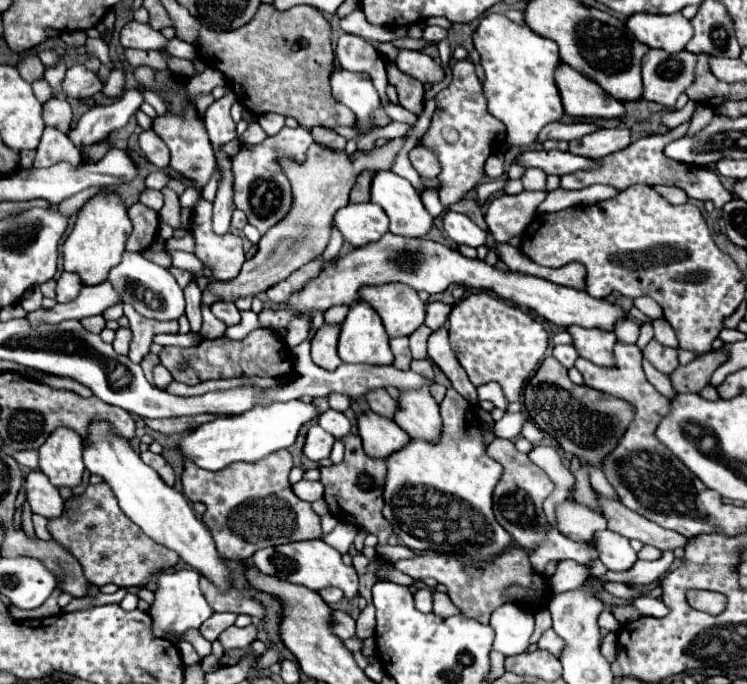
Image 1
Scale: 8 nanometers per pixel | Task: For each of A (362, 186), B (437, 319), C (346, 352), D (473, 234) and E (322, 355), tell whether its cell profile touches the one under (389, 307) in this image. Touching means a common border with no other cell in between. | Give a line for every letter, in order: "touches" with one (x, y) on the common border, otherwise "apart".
A: apart
B: touches (425, 313)
C: touches (377, 314)
D: apart
E: apart

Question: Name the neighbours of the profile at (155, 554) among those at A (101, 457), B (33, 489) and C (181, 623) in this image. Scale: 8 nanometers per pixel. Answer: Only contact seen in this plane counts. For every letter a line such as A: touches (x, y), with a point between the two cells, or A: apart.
A: touches (138, 524)
B: touches (60, 514)
C: touches (164, 571)

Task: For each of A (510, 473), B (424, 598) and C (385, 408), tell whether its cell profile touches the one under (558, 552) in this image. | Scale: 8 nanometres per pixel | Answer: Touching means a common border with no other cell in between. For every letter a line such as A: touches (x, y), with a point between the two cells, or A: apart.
A: touches (540, 542)
B: apart
C: apart

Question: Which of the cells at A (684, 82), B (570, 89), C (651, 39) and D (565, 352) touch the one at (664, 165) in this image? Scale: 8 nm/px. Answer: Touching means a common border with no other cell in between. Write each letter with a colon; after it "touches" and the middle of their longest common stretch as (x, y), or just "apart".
A: apart
B: apart
C: apart
D: apart

